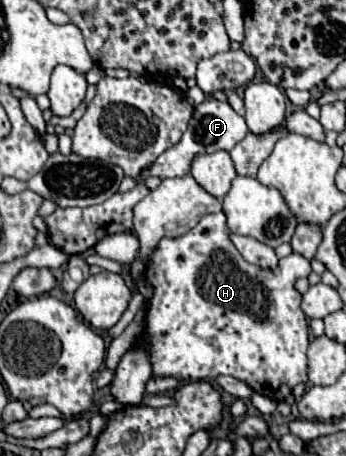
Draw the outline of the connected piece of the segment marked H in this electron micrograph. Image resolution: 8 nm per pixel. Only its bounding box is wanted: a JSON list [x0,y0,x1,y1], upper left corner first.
[135,212,311,402]

